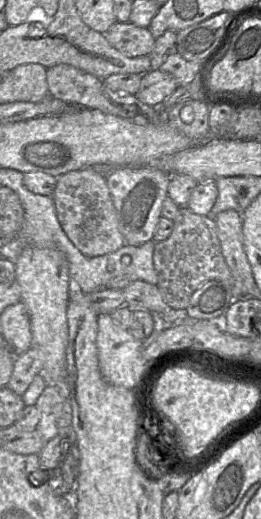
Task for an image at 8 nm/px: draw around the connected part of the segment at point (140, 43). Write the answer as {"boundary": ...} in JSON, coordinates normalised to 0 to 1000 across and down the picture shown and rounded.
{"boundary":[[[444,42],[395,66],[425,89],[494,112],[579,104],[598,73],[571,54],[544,54],[502,42]]]}

